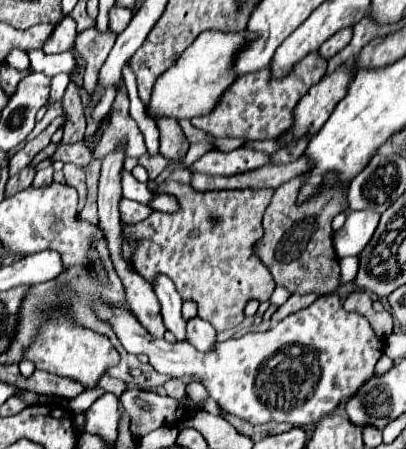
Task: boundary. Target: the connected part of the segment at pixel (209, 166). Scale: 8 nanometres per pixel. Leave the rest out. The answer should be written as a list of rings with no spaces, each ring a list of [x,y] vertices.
[[[248,147],[222,153],[222,151],[210,151],[202,159],[198,159],[190,169],[208,173],[208,175],[238,175],[252,169],[258,169],[270,161],[270,155],[262,151],[254,151]]]

